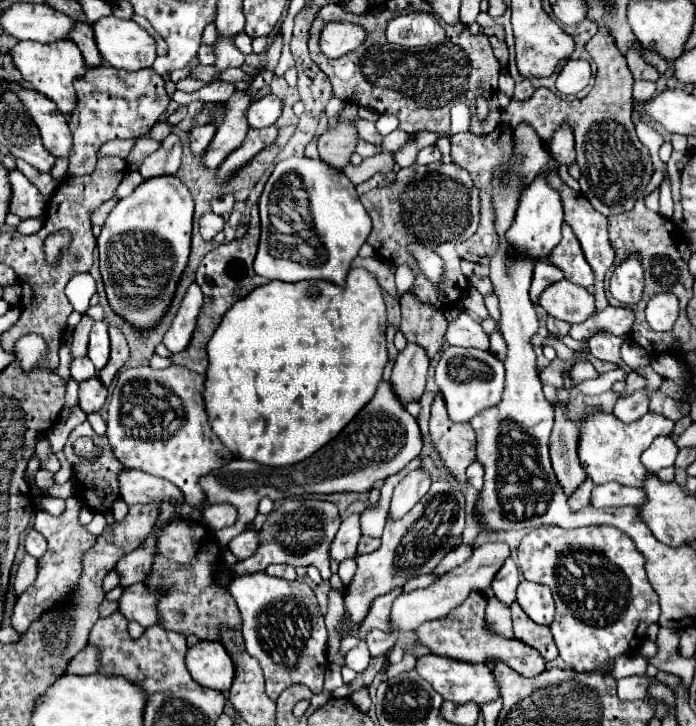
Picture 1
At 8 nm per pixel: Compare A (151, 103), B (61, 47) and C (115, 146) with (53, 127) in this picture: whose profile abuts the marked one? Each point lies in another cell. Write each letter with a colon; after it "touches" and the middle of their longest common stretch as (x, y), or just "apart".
A: touches (72, 137)
B: touches (48, 99)
C: apart

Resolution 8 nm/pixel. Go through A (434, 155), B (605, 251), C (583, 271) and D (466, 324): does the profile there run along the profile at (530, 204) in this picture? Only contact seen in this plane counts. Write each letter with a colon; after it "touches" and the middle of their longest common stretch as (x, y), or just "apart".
A: apart
B: touches (559, 192)
C: touches (557, 243)
D: apart

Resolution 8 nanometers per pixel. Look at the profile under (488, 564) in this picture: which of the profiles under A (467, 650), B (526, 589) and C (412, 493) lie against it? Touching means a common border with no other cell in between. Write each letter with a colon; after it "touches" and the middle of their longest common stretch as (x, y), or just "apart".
A: touches (448, 612)
B: apart
C: apart

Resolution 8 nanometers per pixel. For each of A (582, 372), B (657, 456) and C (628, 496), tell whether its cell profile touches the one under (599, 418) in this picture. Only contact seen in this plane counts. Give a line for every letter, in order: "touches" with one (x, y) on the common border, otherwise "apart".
A: apart
B: touches (646, 449)
C: touches (619, 483)

